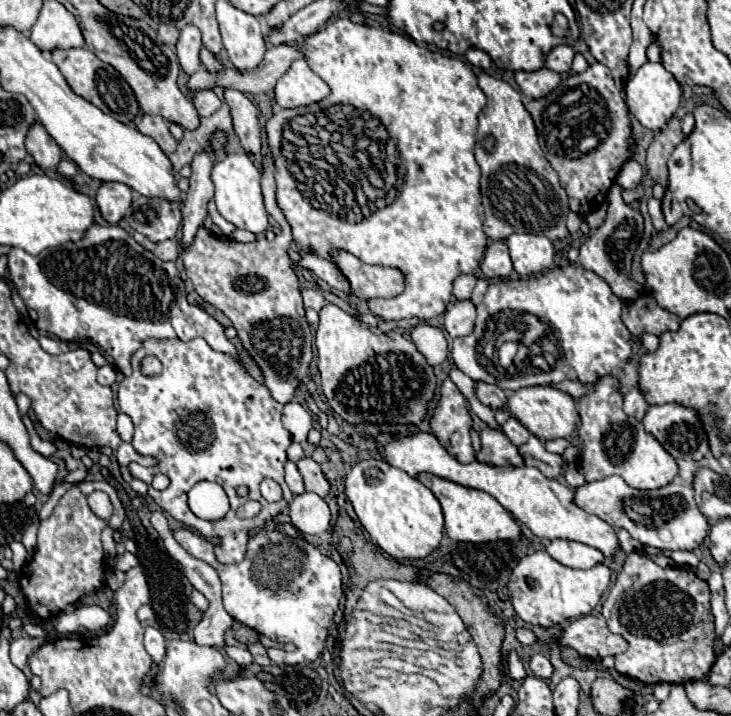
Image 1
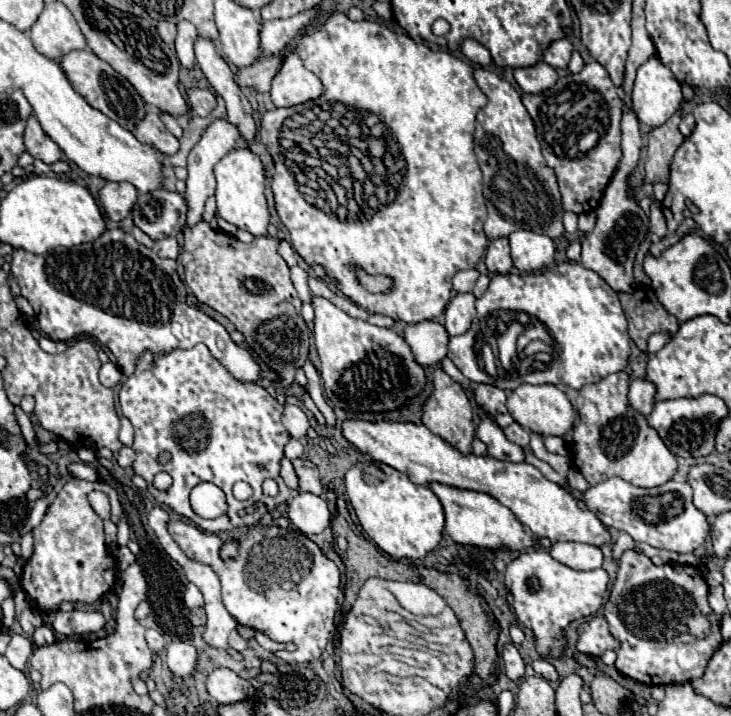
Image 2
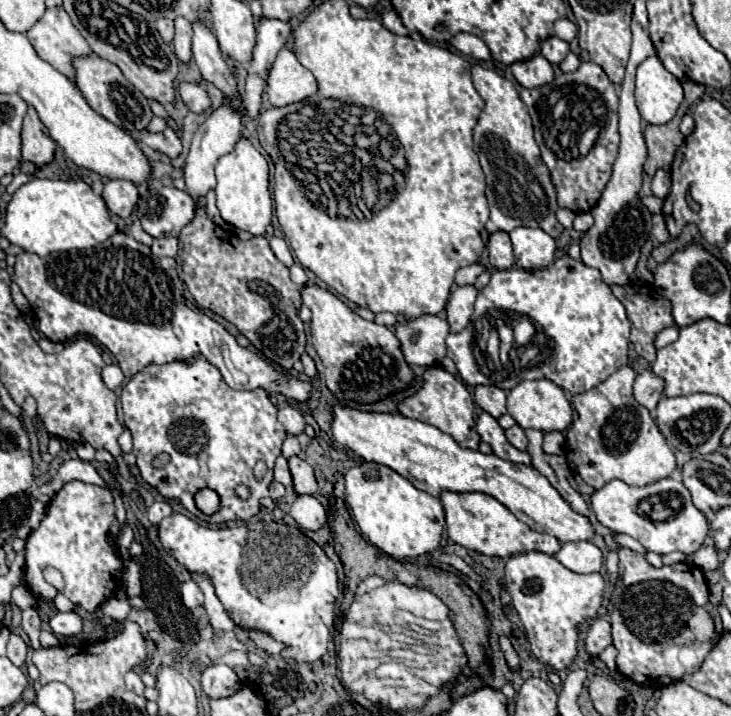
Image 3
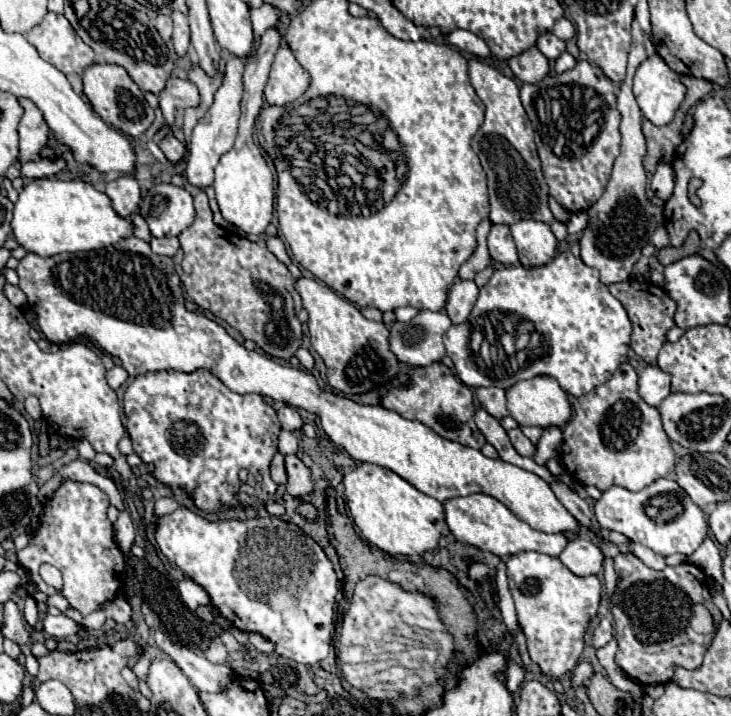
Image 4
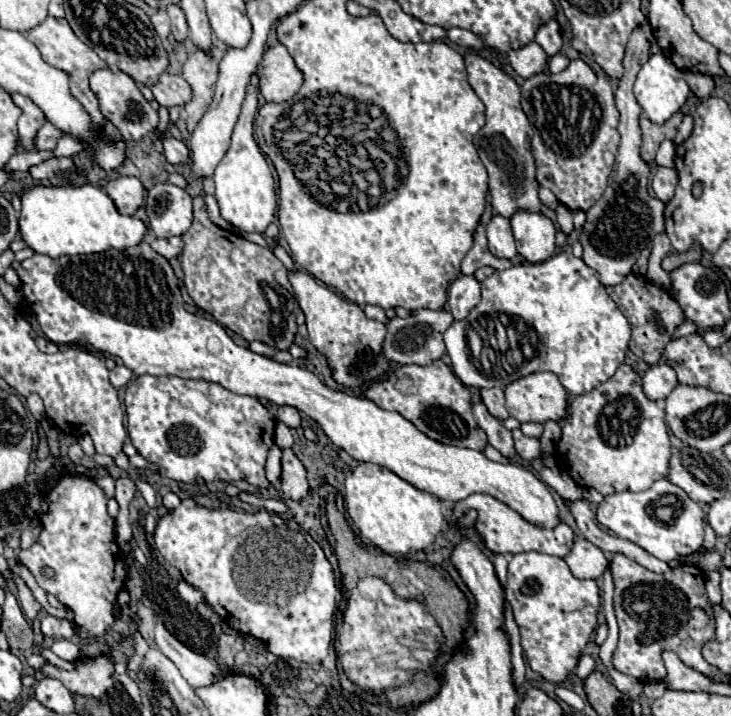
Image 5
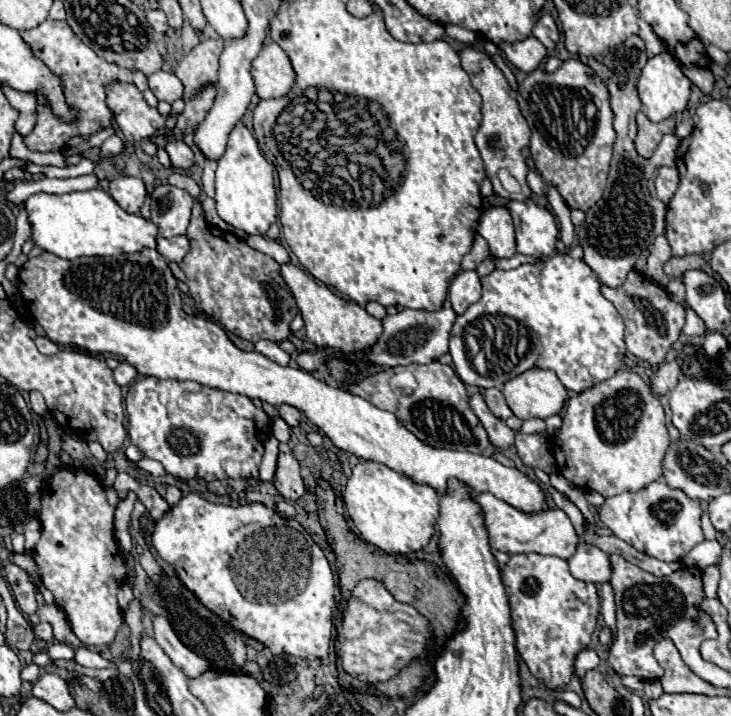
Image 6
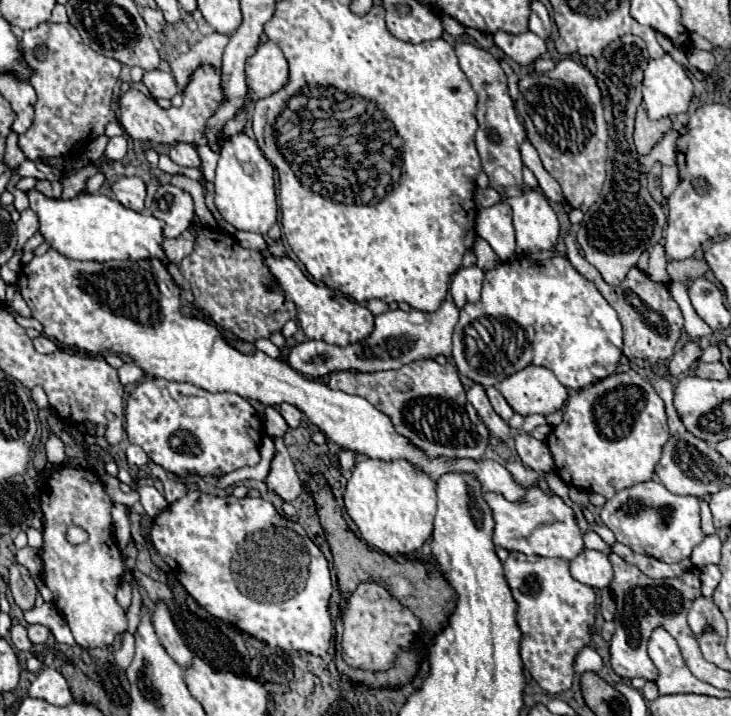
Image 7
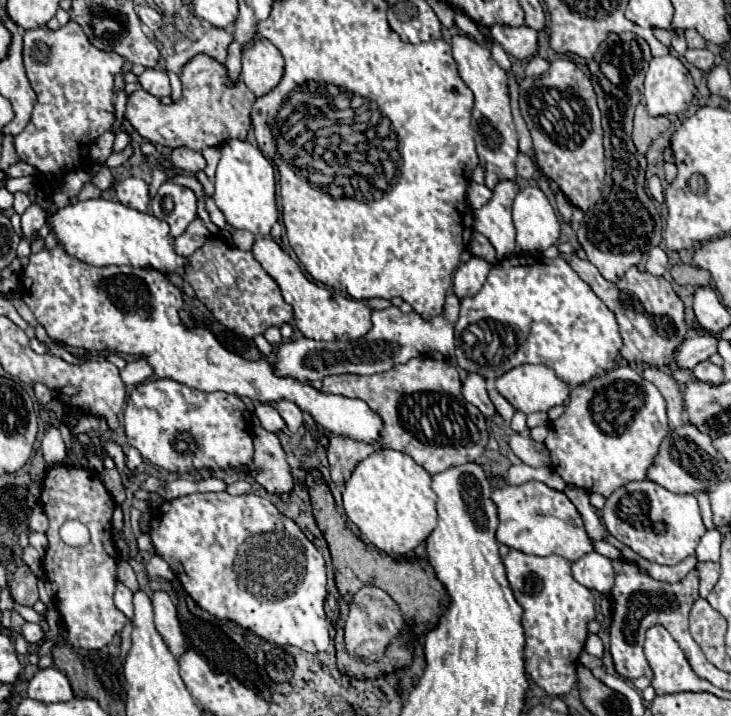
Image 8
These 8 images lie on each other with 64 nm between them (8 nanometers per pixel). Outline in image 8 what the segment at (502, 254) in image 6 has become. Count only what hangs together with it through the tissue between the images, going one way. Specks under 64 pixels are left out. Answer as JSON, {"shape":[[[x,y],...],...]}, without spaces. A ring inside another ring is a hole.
{"shape":[[[502,180],[494,188],[492,200],[480,210],[474,210],[474,230],[492,242],[499,261],[515,254],[516,230],[512,221],[512,200],[516,192],[516,182]]]}

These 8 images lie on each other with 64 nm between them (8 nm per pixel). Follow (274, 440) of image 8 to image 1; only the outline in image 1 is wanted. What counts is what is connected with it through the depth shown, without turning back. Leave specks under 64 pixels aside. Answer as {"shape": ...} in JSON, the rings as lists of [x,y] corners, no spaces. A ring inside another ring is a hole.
{"shape":[[[302,458],[298,462],[298,470],[304,476],[304,484],[306,484],[306,492],[316,492],[318,496],[326,498],[330,492],[330,482],[326,480],[322,468],[318,462],[314,462],[312,458]]]}

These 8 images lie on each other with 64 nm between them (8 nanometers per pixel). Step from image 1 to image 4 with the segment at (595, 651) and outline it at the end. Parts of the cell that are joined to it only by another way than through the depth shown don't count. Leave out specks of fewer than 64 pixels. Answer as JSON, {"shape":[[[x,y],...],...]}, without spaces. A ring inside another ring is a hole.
{"shape":[[[602,618],[602,620],[598,622],[594,634],[592,634],[592,648],[598,650],[598,648],[602,648],[604,644],[608,644],[610,640],[612,640],[612,622],[606,620],[606,618]]]}

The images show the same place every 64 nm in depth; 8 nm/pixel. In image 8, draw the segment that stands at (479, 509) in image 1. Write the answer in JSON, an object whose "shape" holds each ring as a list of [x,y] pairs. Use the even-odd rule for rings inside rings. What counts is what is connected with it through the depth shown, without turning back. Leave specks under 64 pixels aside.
{"shape":[[[526,482],[522,486],[506,486],[506,488],[496,488],[492,490],[492,502],[498,508],[498,530],[496,530],[496,540],[500,544],[506,544],[508,548],[520,550],[524,554],[534,554],[534,556],[552,556],[558,554],[570,562],[578,560],[580,556],[592,552],[592,540],[584,530],[582,516],[574,508],[574,504],[566,498],[564,492],[552,490],[542,482]]]}

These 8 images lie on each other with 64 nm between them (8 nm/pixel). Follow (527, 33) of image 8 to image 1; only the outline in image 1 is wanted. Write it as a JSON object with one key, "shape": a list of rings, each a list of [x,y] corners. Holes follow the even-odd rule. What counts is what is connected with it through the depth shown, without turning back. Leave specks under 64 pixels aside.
{"shape":[[[542,68],[536,72],[516,72],[516,84],[520,86],[526,98],[538,100],[538,98],[544,98],[560,84],[560,74],[548,68]]]}

